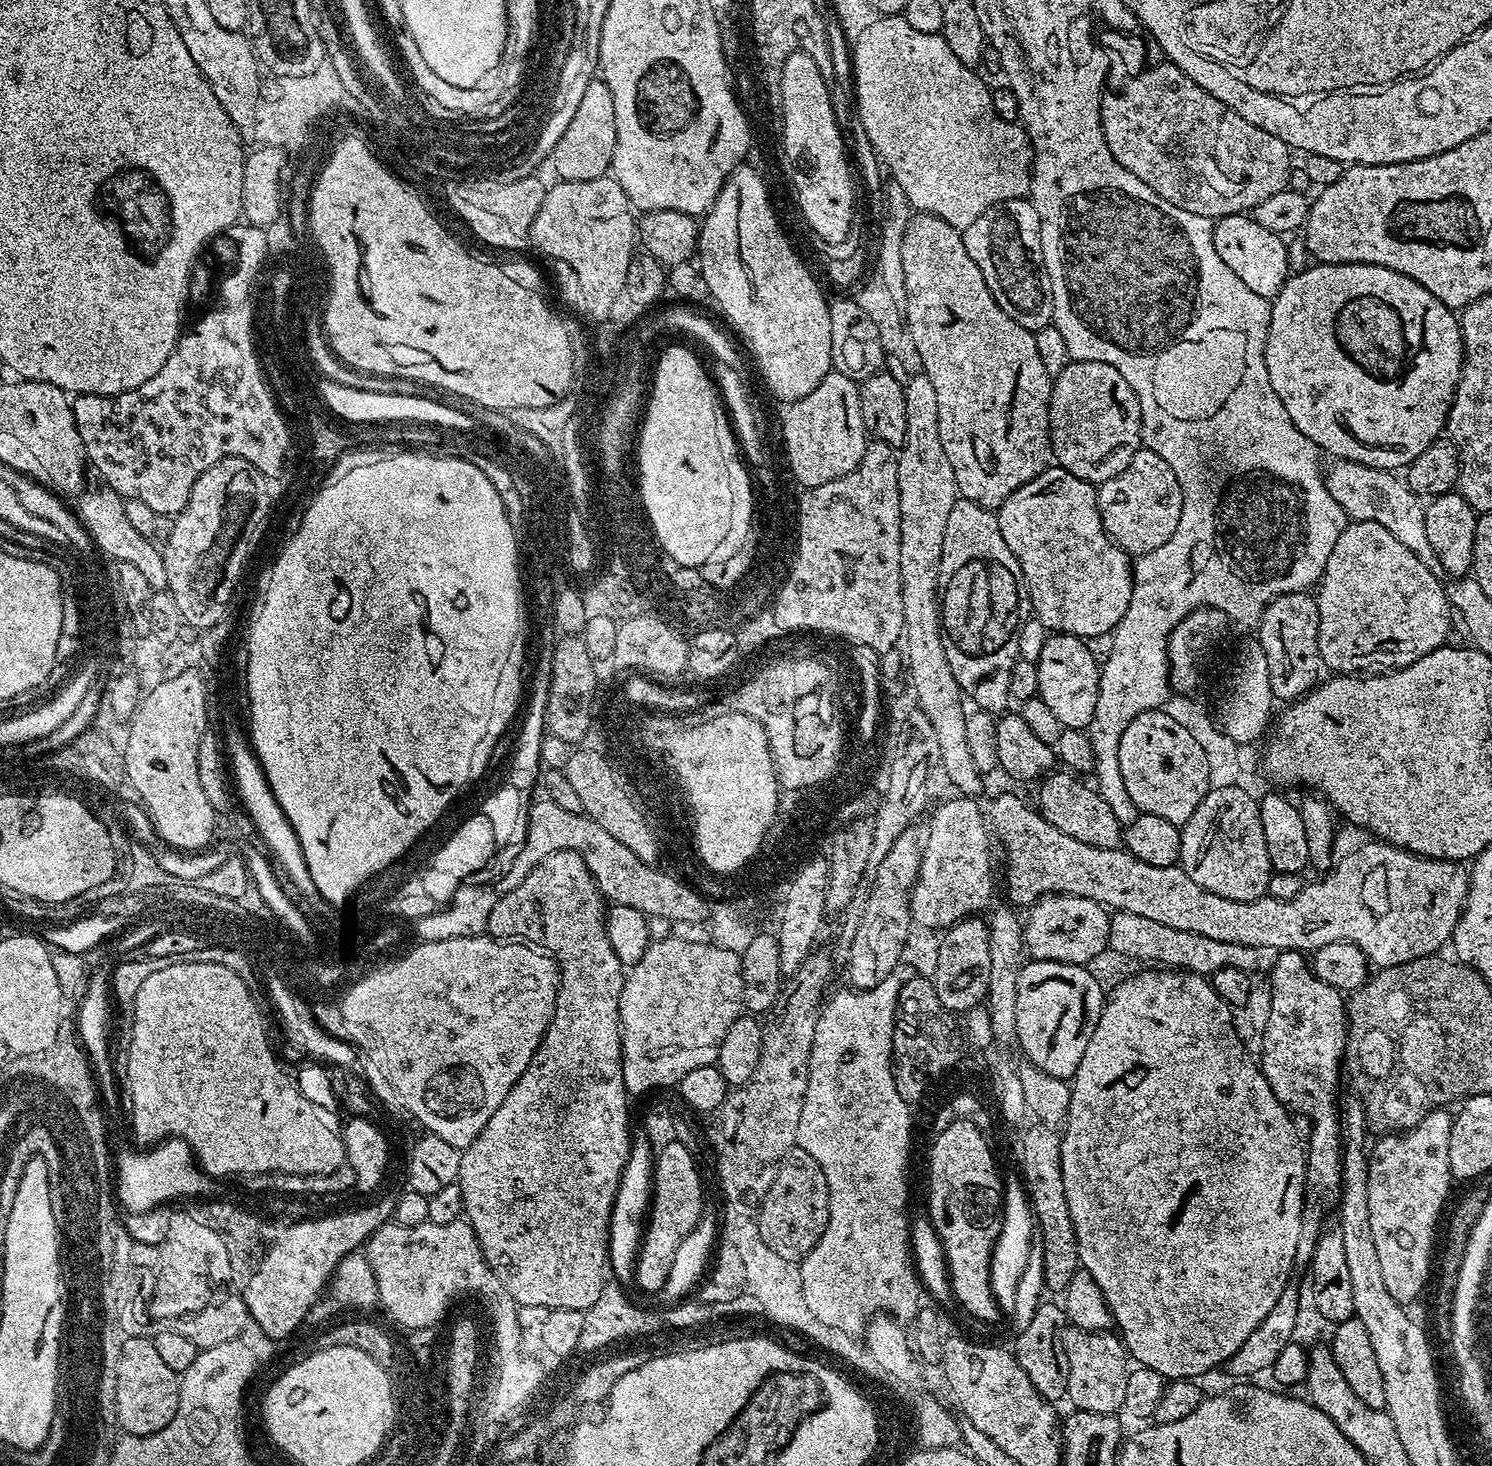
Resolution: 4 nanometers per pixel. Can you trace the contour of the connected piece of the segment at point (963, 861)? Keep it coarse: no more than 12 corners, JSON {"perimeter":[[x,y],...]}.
{"perimeter":[[979,799],[933,810],[908,898],[947,930],[993,903],[992,836]]}

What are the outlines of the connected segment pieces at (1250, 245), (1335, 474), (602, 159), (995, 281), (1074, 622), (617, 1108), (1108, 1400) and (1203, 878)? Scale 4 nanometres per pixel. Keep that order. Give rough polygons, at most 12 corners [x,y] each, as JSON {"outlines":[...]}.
{"outlines":[[[1251,215],[1212,225],[1218,258],[1254,294],[1276,299],[1290,275],[1279,232]],[[1337,459],[1325,473],[1349,521],[1386,526],[1435,576],[1425,501],[1387,468]],[[594,78],[550,164],[561,181],[611,169],[614,98]],[[1031,199],[978,214],[962,235],[994,302],[1036,333],[1052,324]],[[1049,466],[998,526],[1052,634],[1107,636],[1134,564]],[[577,852],[490,910],[560,970],[460,1153],[525,1309],[592,1310],[631,1149],[625,965]],[[1066,1326],[1067,1403],[1094,1414],[1124,1407],[1123,1339]],[[1209,788],[1179,867],[1234,902],[1268,895],[1259,799]]]}

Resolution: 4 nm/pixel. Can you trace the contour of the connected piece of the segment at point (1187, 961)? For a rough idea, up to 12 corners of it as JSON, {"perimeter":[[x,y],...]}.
{"perimeter":[[1112,912],[1108,947],[1152,966],[1246,973],[1261,953]]}

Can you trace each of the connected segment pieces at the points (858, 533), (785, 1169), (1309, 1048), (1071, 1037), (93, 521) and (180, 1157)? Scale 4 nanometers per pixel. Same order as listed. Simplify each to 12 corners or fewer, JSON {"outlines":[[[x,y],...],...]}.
{"outlines":[[[898,452],[803,493],[784,627],[904,634]],[[798,1146],[758,1211],[759,1243],[798,1263],[830,1218],[822,1166]],[[1309,957],[1266,977],[1258,1063],[1306,1132],[1296,1262],[1342,1199],[1345,997]],[[1085,965],[1018,974],[1023,1059],[1071,1081],[1105,989]],[[113,488],[78,496],[80,523],[116,564],[167,589],[163,551],[126,519]],[[184,1140],[118,1159],[127,1213],[207,1190]]]}

